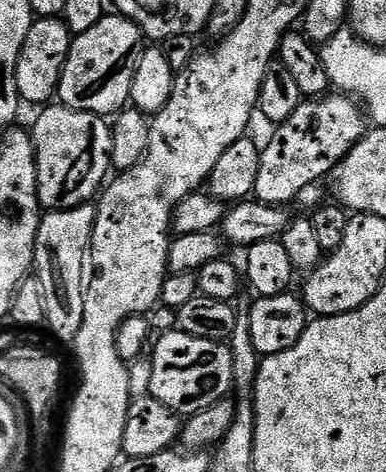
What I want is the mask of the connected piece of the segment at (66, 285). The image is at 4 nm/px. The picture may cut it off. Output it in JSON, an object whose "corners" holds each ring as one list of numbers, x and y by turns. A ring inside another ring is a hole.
{"corners":[[93,203,77,205,74,209,54,209,42,216,35,239,33,269,43,287,45,325,65,343,75,340,79,327,83,327,87,258,96,218,97,206]]}

